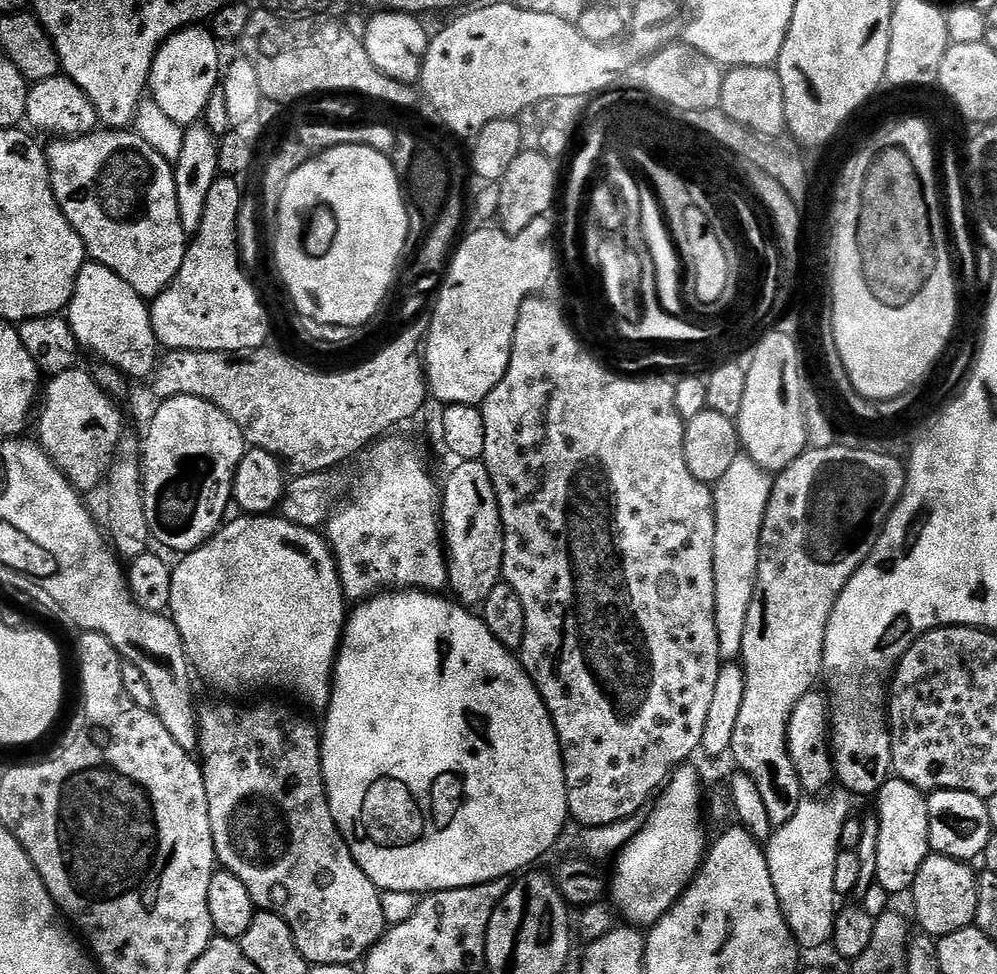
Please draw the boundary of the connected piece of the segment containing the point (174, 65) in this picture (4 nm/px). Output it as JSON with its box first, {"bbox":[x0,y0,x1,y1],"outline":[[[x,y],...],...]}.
{"bbox":[147,26,222,126],"outline":[[[204,26],[184,28],[161,44],[148,74],[147,91],[162,114],[185,126],[197,123],[203,117],[211,91],[222,80],[219,47],[216,37]]]}

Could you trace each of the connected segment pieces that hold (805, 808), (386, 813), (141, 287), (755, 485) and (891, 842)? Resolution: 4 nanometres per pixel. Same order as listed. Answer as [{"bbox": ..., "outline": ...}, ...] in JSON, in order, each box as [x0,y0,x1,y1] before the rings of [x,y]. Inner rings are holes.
[{"bbox":[766,790,850,950],"outline":[[[844,790],[839,791],[828,794],[833,794],[833,796],[828,796],[825,800],[816,800],[820,798],[801,799],[798,810],[794,810],[794,818],[779,825],[773,831],[772,837],[766,841],[770,878],[774,878],[774,890],[778,894],[778,902],[782,906],[784,917],[794,934],[796,943],[804,950],[820,948],[823,944],[827,945],[831,941],[836,921],[838,897],[834,890],[834,862],[838,862],[838,854],[842,850],[840,846],[842,826],[850,815],[849,793]]]},{"bbox":[320,590,570,894],"outline":[[[385,590],[369,599],[361,600],[355,605],[356,608],[347,613],[343,635],[340,637],[340,649],[336,654],[336,669],[332,671],[332,696],[328,699],[328,707],[323,713],[324,724],[320,734],[320,761],[322,762],[322,774],[324,775],[324,789],[328,795],[330,814],[334,814],[334,822],[342,834],[342,838],[350,846],[350,854],[354,854],[354,862],[362,866],[362,874],[374,882],[374,886],[381,892],[390,890],[402,890],[427,894],[429,892],[441,892],[451,888],[465,888],[466,886],[478,886],[486,882],[503,880],[515,877],[525,870],[531,869],[535,860],[540,860],[560,840],[564,827],[570,824],[568,803],[566,802],[566,774],[564,773],[564,759],[560,753],[560,739],[554,730],[554,722],[546,710],[544,700],[538,694],[534,682],[526,674],[526,670],[520,665],[519,659],[514,655],[513,649],[502,646],[494,634],[485,626],[483,619],[476,616],[475,611],[469,610],[465,605],[449,598],[444,594],[426,592],[423,590]]]},{"bbox":[46,130,186,298],"outline":[[[97,130],[88,133],[87,136],[56,138],[51,142],[53,144],[47,145],[46,148],[48,181],[52,187],[54,198],[66,218],[66,222],[70,222],[70,226],[84,243],[85,253],[95,263],[114,270],[114,274],[118,274],[118,278],[122,278],[122,282],[129,284],[138,295],[145,298],[155,298],[176,276],[182,264],[186,247],[186,233],[182,226],[182,218],[178,214],[178,190],[174,186],[173,165],[169,161],[163,160],[154,150],[154,146],[146,143],[135,130]]]},{"bbox":[714,454,773,658],"outline":[[[741,454],[734,458],[730,470],[726,470],[726,474],[722,474],[722,478],[714,485],[714,594],[718,646],[721,657],[724,658],[739,657],[742,650],[742,634],[746,634],[746,614],[750,610],[750,598],[756,589],[762,522],[766,518],[773,483],[773,477],[765,468]]]},{"bbox":[874,778,930,894],"outline":[[[889,778],[874,797],[874,815],[880,820],[878,826],[878,854],[876,855],[876,879],[889,894],[907,893],[912,887],[914,878],[918,878],[918,870],[922,870],[922,862],[930,855],[930,814],[928,813],[928,796],[919,792],[910,782],[899,778]]]}]

